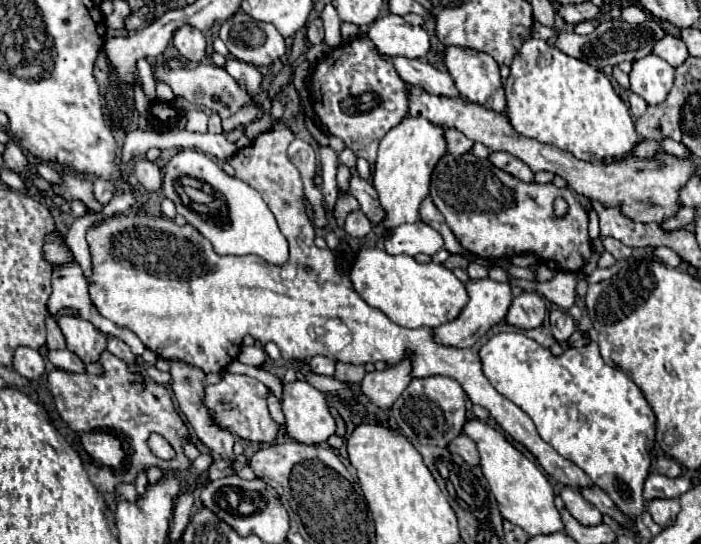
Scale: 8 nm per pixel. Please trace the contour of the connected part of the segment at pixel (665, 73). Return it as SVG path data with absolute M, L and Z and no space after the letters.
M648 54L634 62L630 72L630 90L640 94L648 104L660 104L666 100L674 80L674 68L654 56Z

